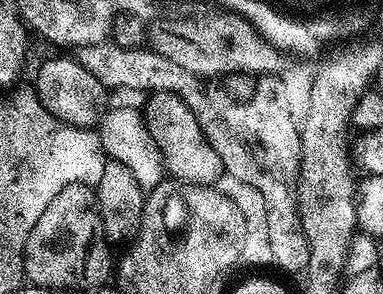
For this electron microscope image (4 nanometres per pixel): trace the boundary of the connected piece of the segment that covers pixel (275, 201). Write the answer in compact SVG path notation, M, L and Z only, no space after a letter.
M106 40L101 45L92 45L89 49L79 52L78 60L86 66L102 83L105 89L129 89L132 93L173 93L194 111L198 123L202 127L202 135L218 151L218 159L222 159L222 167L225 173L234 176L240 181L241 186L257 189L264 205L268 208L268 249L272 252L272 261L284 273L303 274L308 266L309 251L308 240L300 226L300 214L296 211L296 195L293 189L293 182L298 176L300 168L300 126L298 124L298 113L296 117L296 101L292 96L296 93L296 81L292 77L285 76L283 79L273 80L271 83L260 83L253 97L245 101L239 101L232 93L219 89L219 84L209 84L205 78L196 77L178 63L166 59L166 55L148 49L126 49L113 45L111 40Z

